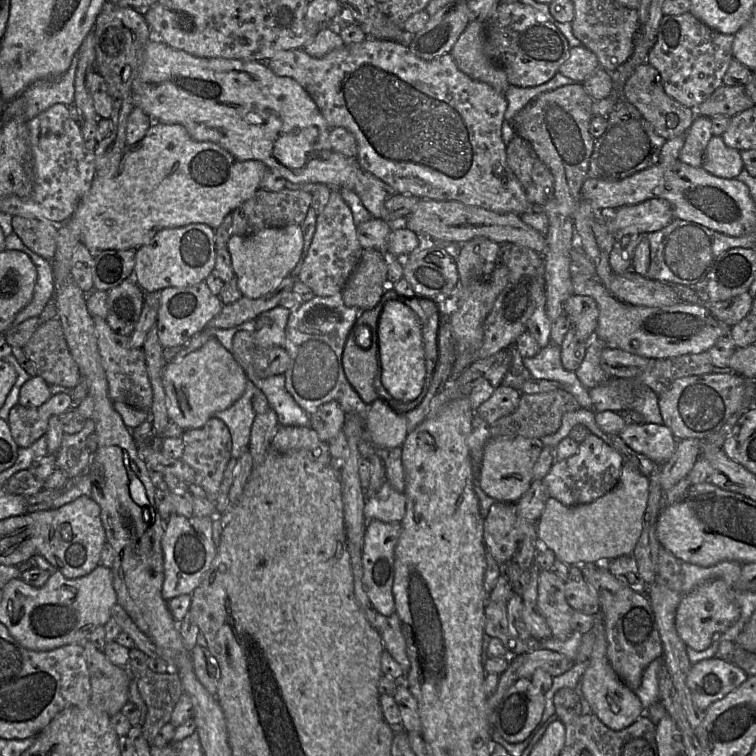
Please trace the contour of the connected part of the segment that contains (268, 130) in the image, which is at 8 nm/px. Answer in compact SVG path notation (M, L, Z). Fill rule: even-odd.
M156 37L151 39L145 47L142 64L139 73L132 84L132 101L136 108L140 108L154 123L178 124L183 126L190 137L198 142L213 142L227 150L237 160L258 160L266 165L268 169L277 170L288 181L292 183L321 183L330 188L348 189L354 191L357 179L365 172L355 157L347 157L336 152L330 145L329 133L331 128L318 109L309 94L292 78L277 76L265 62L223 59L223 58L201 58L177 50L163 43Z

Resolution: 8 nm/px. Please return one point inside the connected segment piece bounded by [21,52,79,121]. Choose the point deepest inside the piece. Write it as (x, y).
(43, 94)

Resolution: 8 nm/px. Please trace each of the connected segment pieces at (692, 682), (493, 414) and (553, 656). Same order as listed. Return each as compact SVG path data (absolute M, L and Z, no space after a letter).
M707 658L691 665L687 686L694 704L702 711L744 683L749 675L731 661Z
M500 385L475 413L488 425L513 413L519 405L522 393L511 387Z
M540 646L530 653L518 655L517 658L522 658L522 663L517 668L518 679L531 679L537 669L545 670L552 677L560 676L576 664L575 660L552 650L541 649Z

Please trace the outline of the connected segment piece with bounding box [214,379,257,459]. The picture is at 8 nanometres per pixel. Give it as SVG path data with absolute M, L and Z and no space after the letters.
M248 379L243 395L229 408L216 412L215 418L222 420L231 435L231 455L239 458L248 449L251 427L256 413L252 406L252 397L257 387Z

